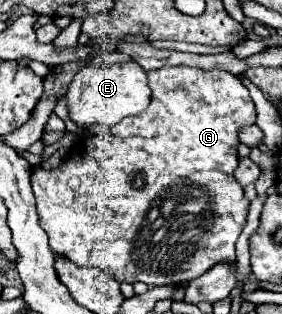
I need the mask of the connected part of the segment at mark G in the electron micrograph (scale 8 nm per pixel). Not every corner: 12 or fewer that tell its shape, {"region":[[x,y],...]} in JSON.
{"region":[[237,75],[151,103],[31,175],[53,253],[179,285],[235,259],[257,119]]}

